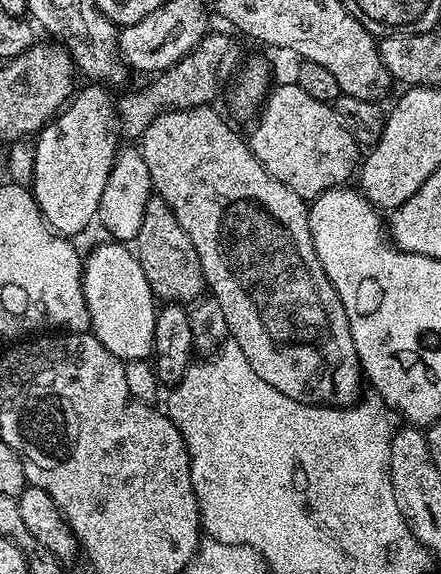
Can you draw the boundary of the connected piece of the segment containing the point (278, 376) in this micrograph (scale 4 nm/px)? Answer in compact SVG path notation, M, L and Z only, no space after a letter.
M208 104L199 105L197 108L171 109L155 117L154 121L147 126L147 130L139 139L139 151L143 162L147 162L147 174L151 174L153 192L165 200L167 206L174 212L175 218L187 232L188 238L195 246L199 254L199 262L202 263L202 273L211 296L219 302L223 308L224 317L229 327L231 339L237 343L239 350L243 350L243 358L279 394L287 398L297 400L301 404L323 404L326 406L348 406L358 399L363 385L363 369L357 357L355 342L353 341L353 326L343 310L343 302L337 293L337 287L327 278L323 266L319 262L319 254L315 254L315 242L311 238L311 226L309 225L309 204L295 190L283 186L253 157L253 151L248 143L241 140L233 133L233 128L215 110L216 107Z

